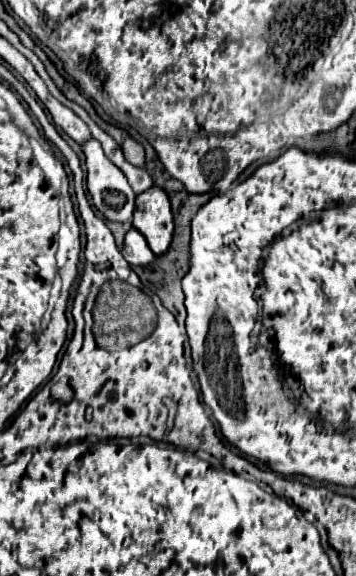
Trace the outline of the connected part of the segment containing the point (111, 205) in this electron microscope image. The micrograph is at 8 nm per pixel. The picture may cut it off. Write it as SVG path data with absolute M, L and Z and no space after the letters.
M96 139L82 145L86 155L86 187L94 207L114 223L126 223L134 213L134 191L126 177L110 159L106 159Z

